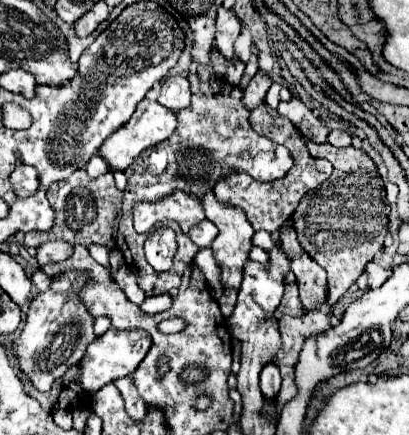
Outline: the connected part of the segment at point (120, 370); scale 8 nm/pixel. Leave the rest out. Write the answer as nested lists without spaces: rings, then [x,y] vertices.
[[[109,329],[107,333],[97,337],[97,341],[93,341],[89,345],[89,349],[85,351],[85,355],[79,363],[79,369],[81,369],[79,383],[81,383],[83,391],[93,395],[103,385],[107,385],[119,377],[131,375],[139,367],[141,359],[147,355],[149,347],[151,347],[151,339],[149,339],[147,331],[141,331],[141,329],[129,329],[129,331]]]

